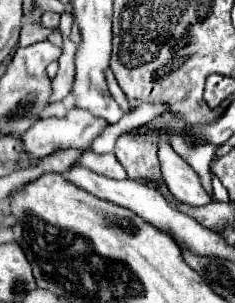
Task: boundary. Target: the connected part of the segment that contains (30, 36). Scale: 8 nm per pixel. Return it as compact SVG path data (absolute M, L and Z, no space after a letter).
M26 20L26 22L22 24L20 46L30 46L30 44L34 44L34 42L44 42L44 40L48 40L50 32L60 32L60 30L58 30L58 28L54 28L54 30L48 30L48 28L40 26L40 24L34 24L34 22Z

